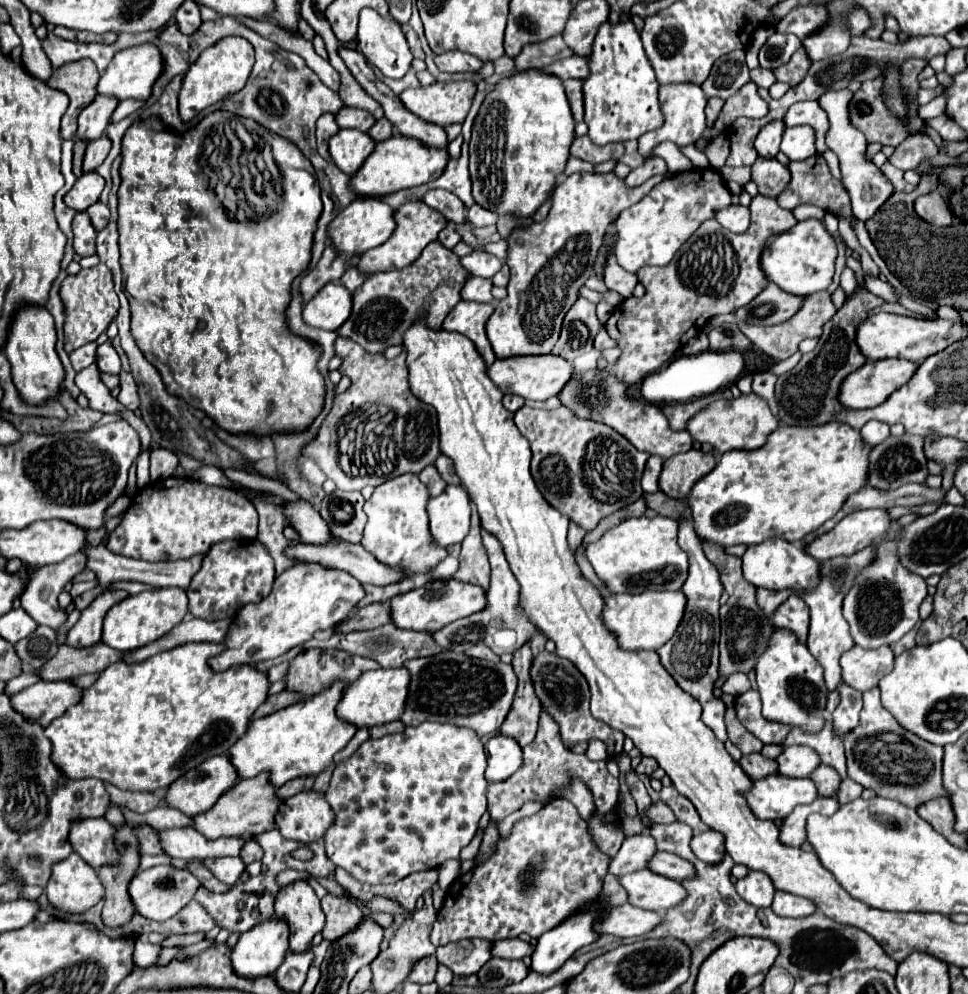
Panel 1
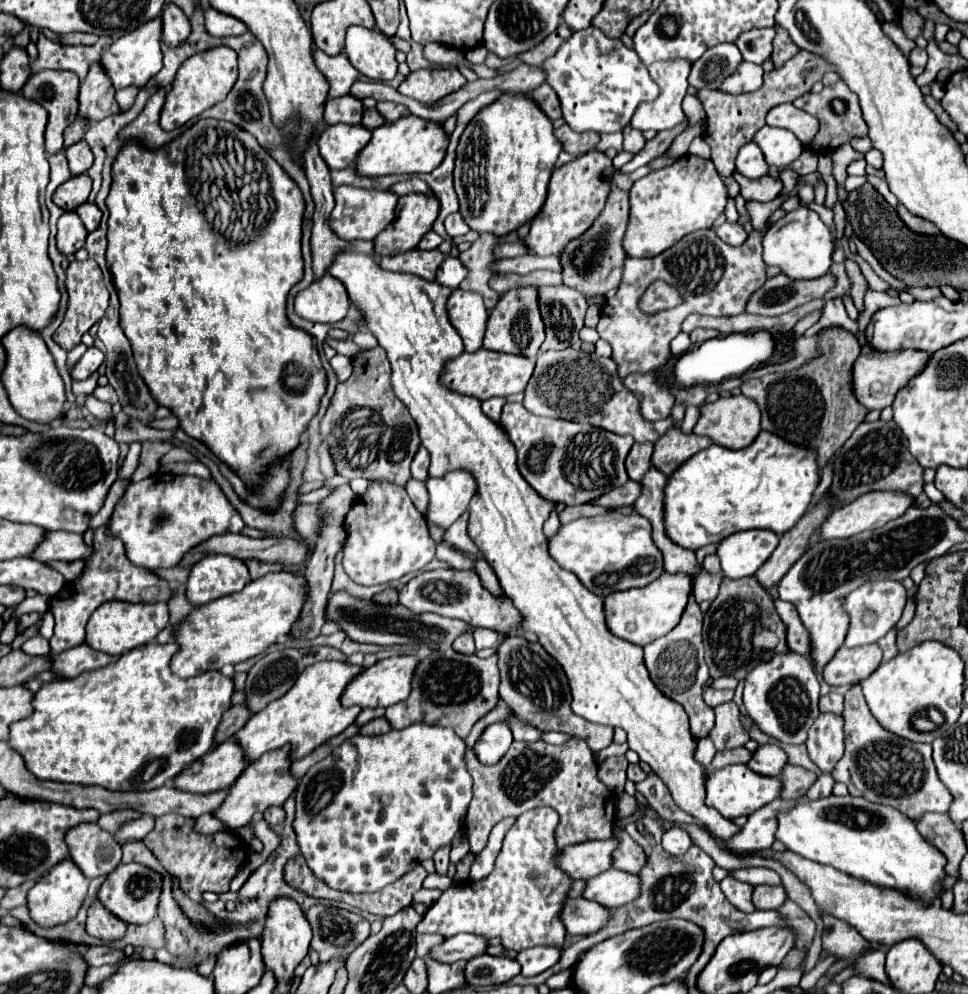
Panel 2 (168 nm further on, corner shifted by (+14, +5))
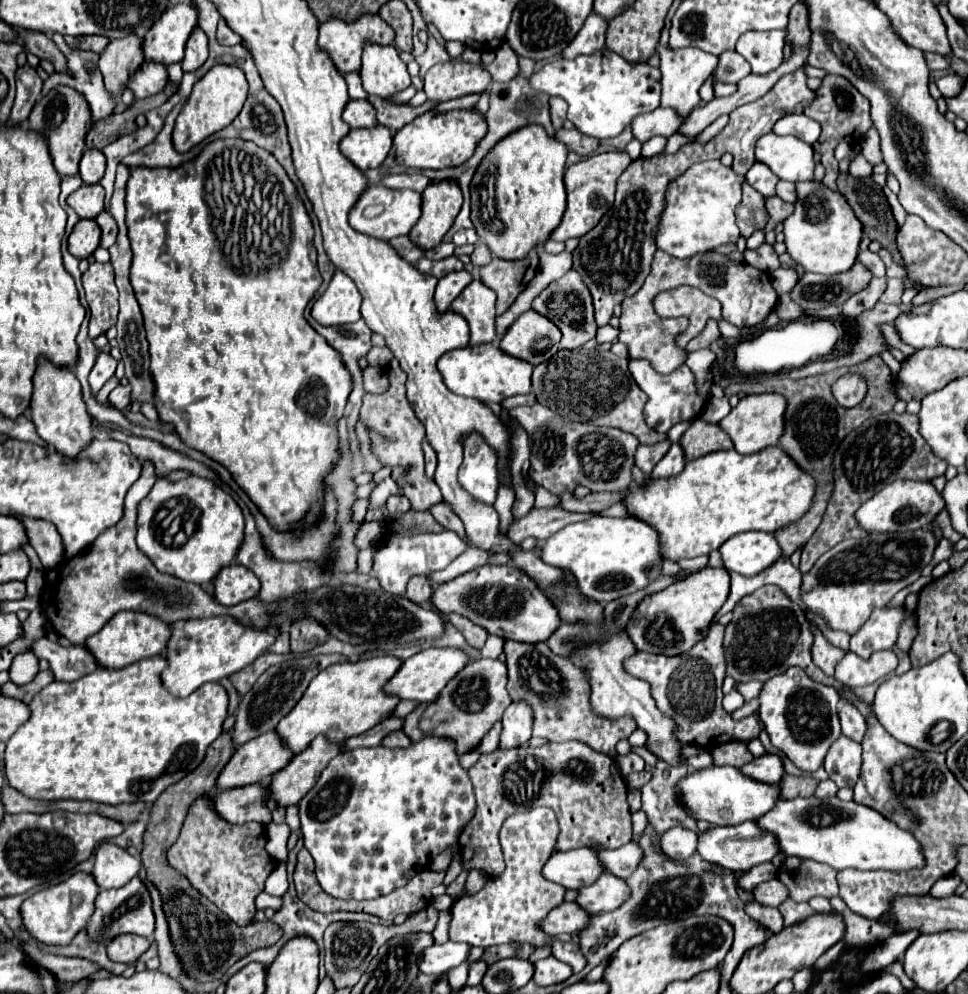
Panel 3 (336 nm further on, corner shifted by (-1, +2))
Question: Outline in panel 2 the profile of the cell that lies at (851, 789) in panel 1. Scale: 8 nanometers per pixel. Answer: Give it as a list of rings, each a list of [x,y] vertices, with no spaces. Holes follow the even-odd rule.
[[[819,775],[817,777],[817,781],[809,787],[809,791],[807,791],[807,797],[809,799],[817,799],[817,797],[829,797],[831,795],[831,789],[833,789],[833,777],[831,775]]]

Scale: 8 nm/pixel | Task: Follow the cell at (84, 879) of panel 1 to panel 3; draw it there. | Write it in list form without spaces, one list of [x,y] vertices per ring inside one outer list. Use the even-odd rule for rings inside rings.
[[[76,872],[66,882],[36,892],[22,904],[22,920],[26,930],[44,944],[70,944],[76,932],[86,928],[94,912],[94,900],[98,896],[98,890],[100,888],[90,874]]]

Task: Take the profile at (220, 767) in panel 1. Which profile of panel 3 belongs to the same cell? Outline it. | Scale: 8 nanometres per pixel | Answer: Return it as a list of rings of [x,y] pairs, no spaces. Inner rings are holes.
[[[266,732],[256,740],[242,744],[216,780],[218,790],[260,784],[292,760],[292,752],[282,744],[276,732]]]

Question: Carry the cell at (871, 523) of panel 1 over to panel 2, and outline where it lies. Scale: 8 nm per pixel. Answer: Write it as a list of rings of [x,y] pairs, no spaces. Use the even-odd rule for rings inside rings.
[[[871,491],[871,493],[863,493],[861,497],[857,497],[853,503],[833,511],[825,523],[823,523],[823,539],[845,539],[845,537],[853,537],[865,529],[879,529],[885,523],[901,517],[901,513],[905,515],[905,511],[913,505],[913,497],[909,493],[903,491]]]

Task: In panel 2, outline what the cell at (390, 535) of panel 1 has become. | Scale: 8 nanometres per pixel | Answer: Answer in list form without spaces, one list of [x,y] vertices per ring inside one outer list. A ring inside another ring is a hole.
[[[371,483],[369,491],[349,509],[345,529],[347,547],[343,569],[359,585],[379,585],[401,579],[411,571],[423,569],[435,557],[437,543],[427,531],[423,513],[419,513],[409,501],[407,491],[397,489],[397,485]]]

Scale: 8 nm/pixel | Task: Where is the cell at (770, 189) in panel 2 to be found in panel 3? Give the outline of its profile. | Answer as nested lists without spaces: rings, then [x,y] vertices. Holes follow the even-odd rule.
[[[770,196],[770,198],[766,200],[766,210],[768,210],[768,216],[770,216],[770,220],[768,220],[768,224],[766,224],[766,232],[772,230],[772,228],[776,228],[778,222],[786,220],[786,218],[792,214],[790,204],[786,204],[784,200],[780,200],[778,196]]]

